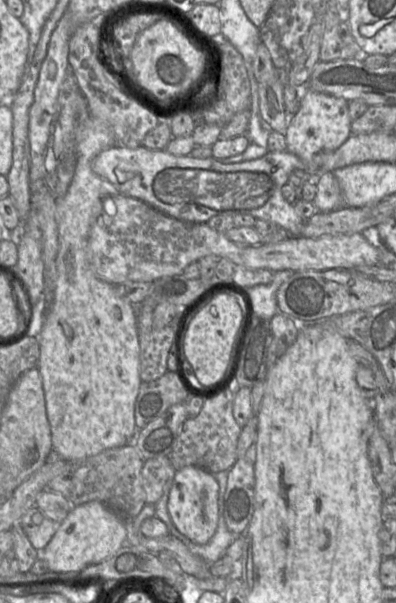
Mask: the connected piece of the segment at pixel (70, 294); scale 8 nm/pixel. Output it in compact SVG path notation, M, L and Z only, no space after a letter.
M92 117L86 121L85 128L80 133L80 143L78 145L78 163L75 171L74 178L69 186L67 193L62 197L56 199L56 221L59 231L59 249L56 257L56 270L57 279L53 300L46 310L44 320L40 328L39 345L40 356L37 368L41 375L43 391L45 396L46 414L51 430L51 441L53 452L56 457L59 457L67 462L75 462L85 459L90 456L99 454L100 452L109 449L117 448L127 445L129 442L134 441L137 434L137 427L135 424L135 402L139 392L139 387L142 380L139 376L140 366L140 347L139 347L139 332L138 332L138 309L135 305L130 303L122 297L116 285L112 285L103 281L98 277L93 269L90 261L89 252L89 236L92 225L100 214L100 205L105 197L121 194L109 181L98 176L91 168L92 160L102 151L116 145L116 137L113 129L106 122Z

